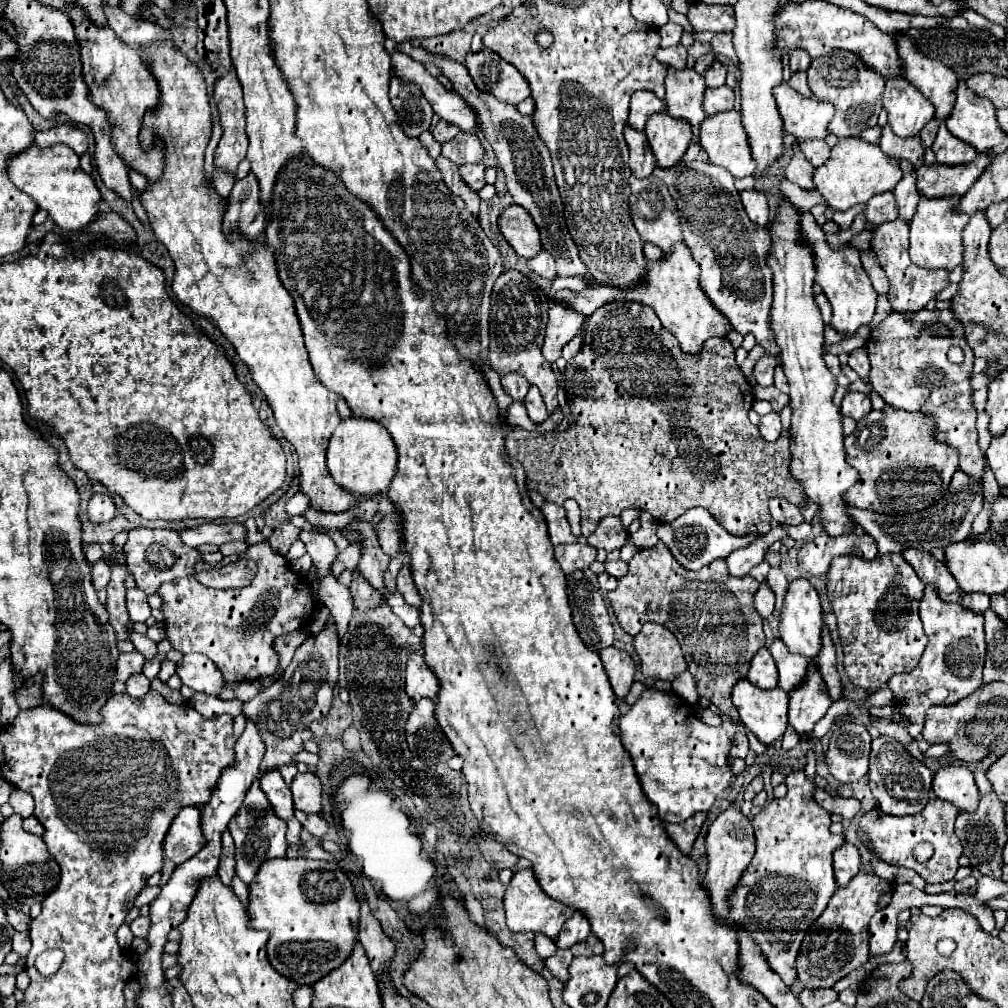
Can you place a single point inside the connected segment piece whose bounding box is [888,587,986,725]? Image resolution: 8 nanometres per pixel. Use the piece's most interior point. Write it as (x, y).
(951, 668)

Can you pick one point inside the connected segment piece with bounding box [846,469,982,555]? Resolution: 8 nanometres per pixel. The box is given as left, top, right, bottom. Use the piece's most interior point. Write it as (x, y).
(949, 520)

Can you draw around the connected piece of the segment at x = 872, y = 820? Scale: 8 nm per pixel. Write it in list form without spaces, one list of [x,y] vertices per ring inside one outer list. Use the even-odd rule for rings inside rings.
[[[932,797],[928,801],[928,805],[924,807],[924,811],[920,811],[916,815],[896,817],[896,815],[884,813],[882,809],[872,809],[870,813],[866,813],[862,817],[858,837],[860,837],[860,841],[864,841],[862,833],[868,833],[870,841],[872,841],[872,847],[874,847],[874,853],[880,859],[914,869],[926,883],[944,883],[944,881],[954,879],[956,871],[960,869],[958,859],[962,857],[962,845],[960,845],[960,839],[954,833],[956,815],[958,815],[958,809],[952,803],[942,801],[938,797]],[[922,841],[930,841],[932,847],[934,847],[934,855],[926,863],[916,861],[914,853],[912,853],[912,849]]]

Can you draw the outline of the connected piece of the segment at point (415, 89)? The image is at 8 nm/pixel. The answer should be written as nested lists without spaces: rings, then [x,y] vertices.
[[[392,75],[390,101],[398,113],[400,125],[404,127],[406,135],[418,137],[422,131],[430,129],[434,111],[416,83],[408,83],[398,75]]]

